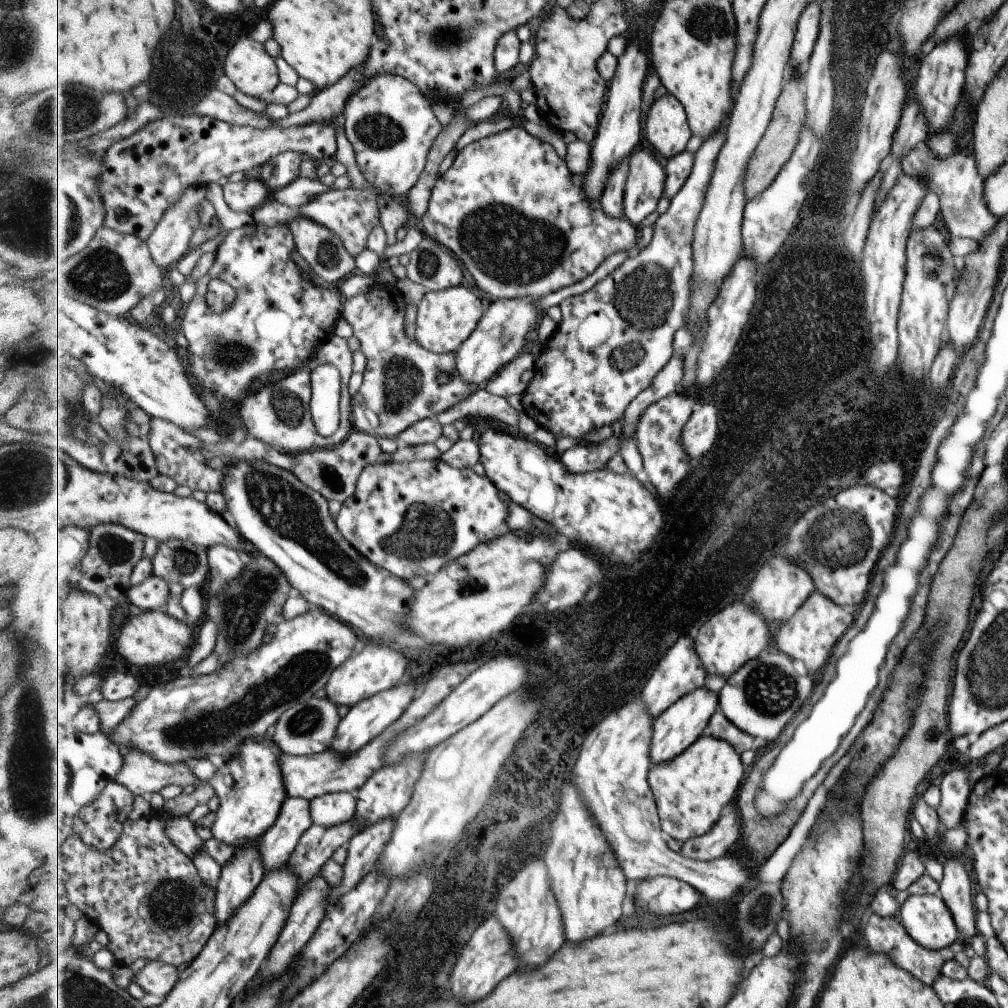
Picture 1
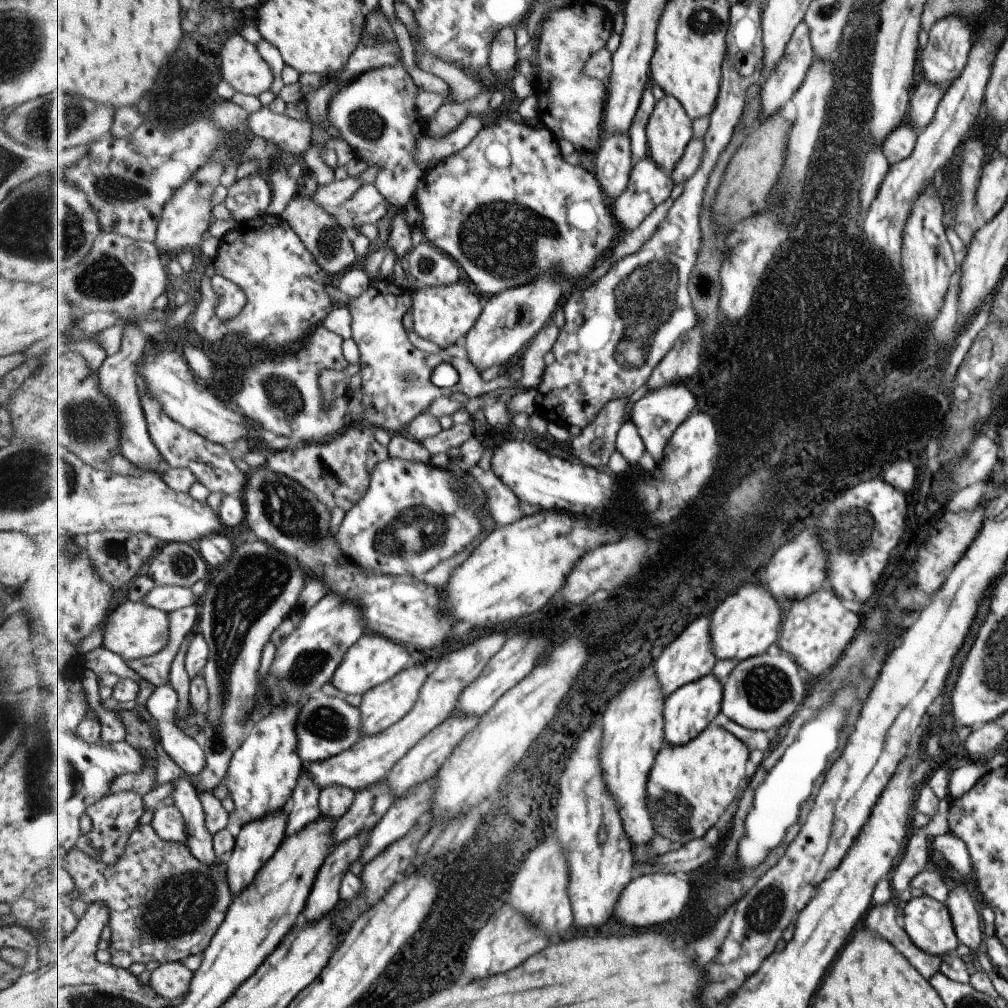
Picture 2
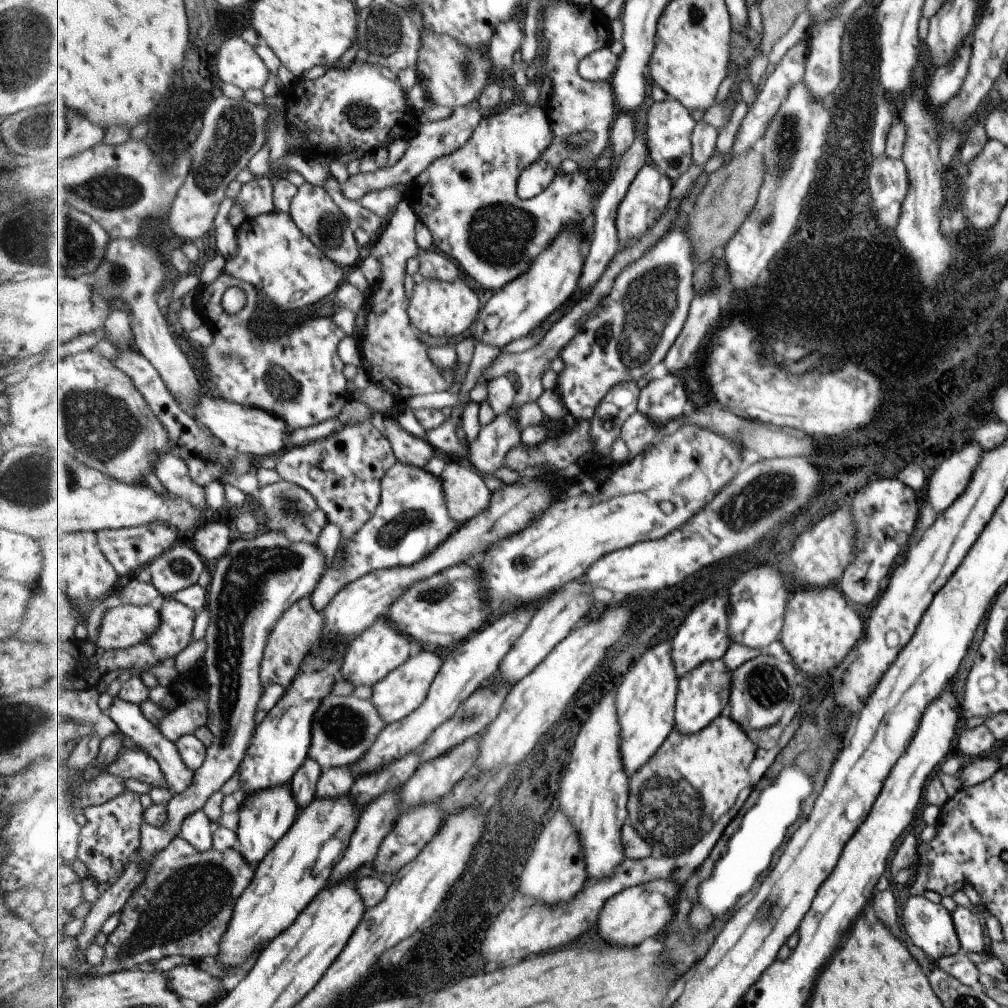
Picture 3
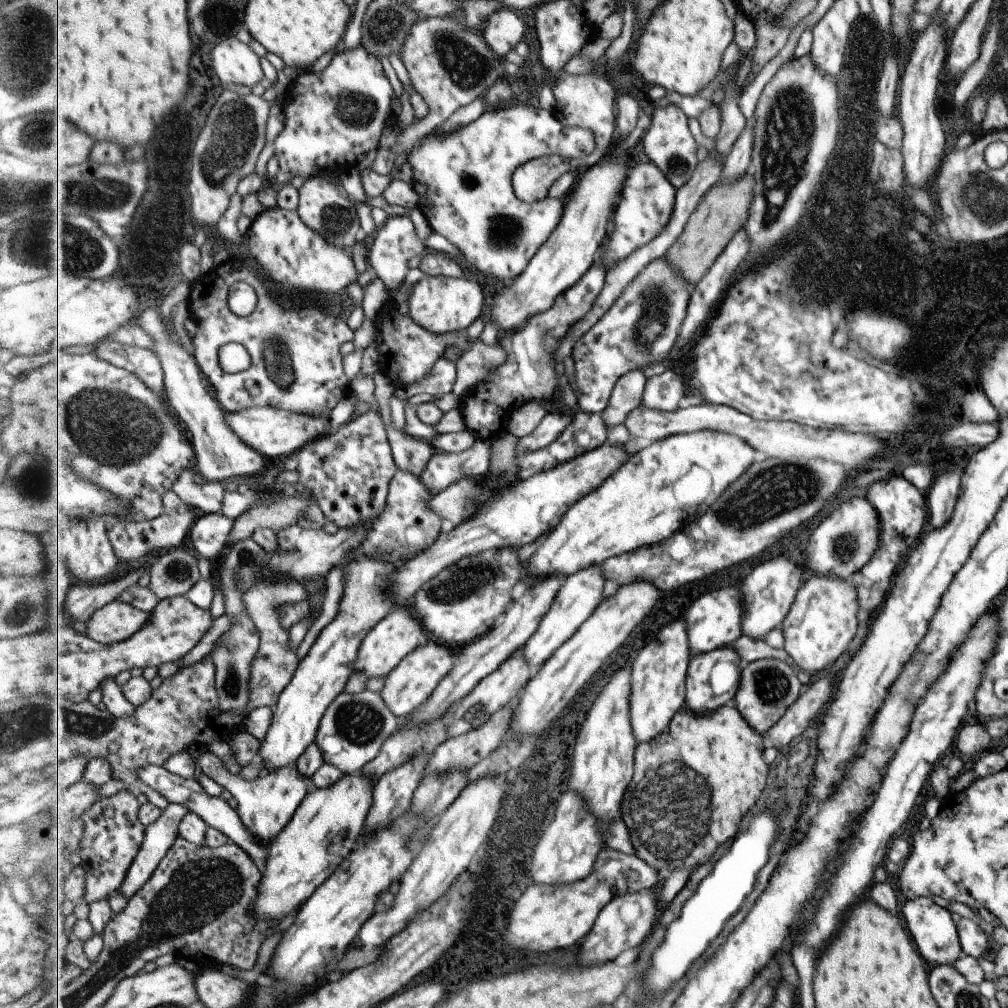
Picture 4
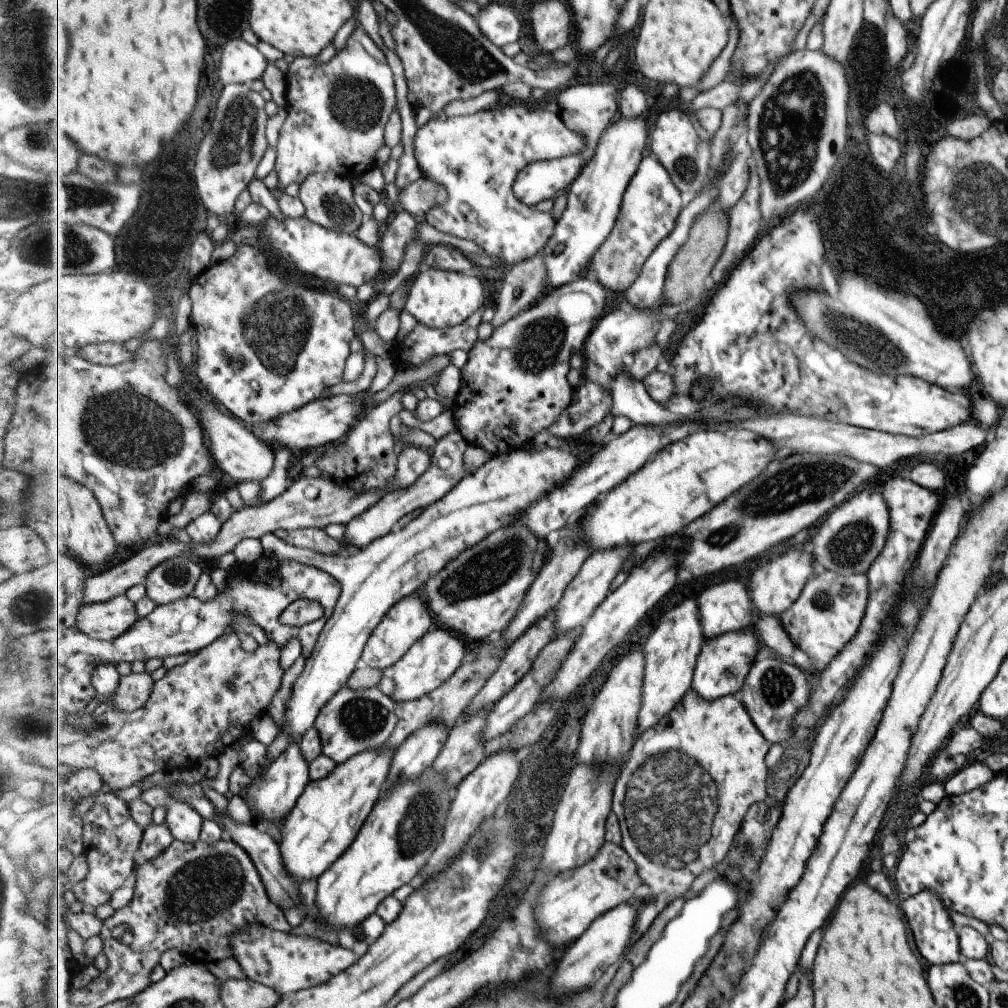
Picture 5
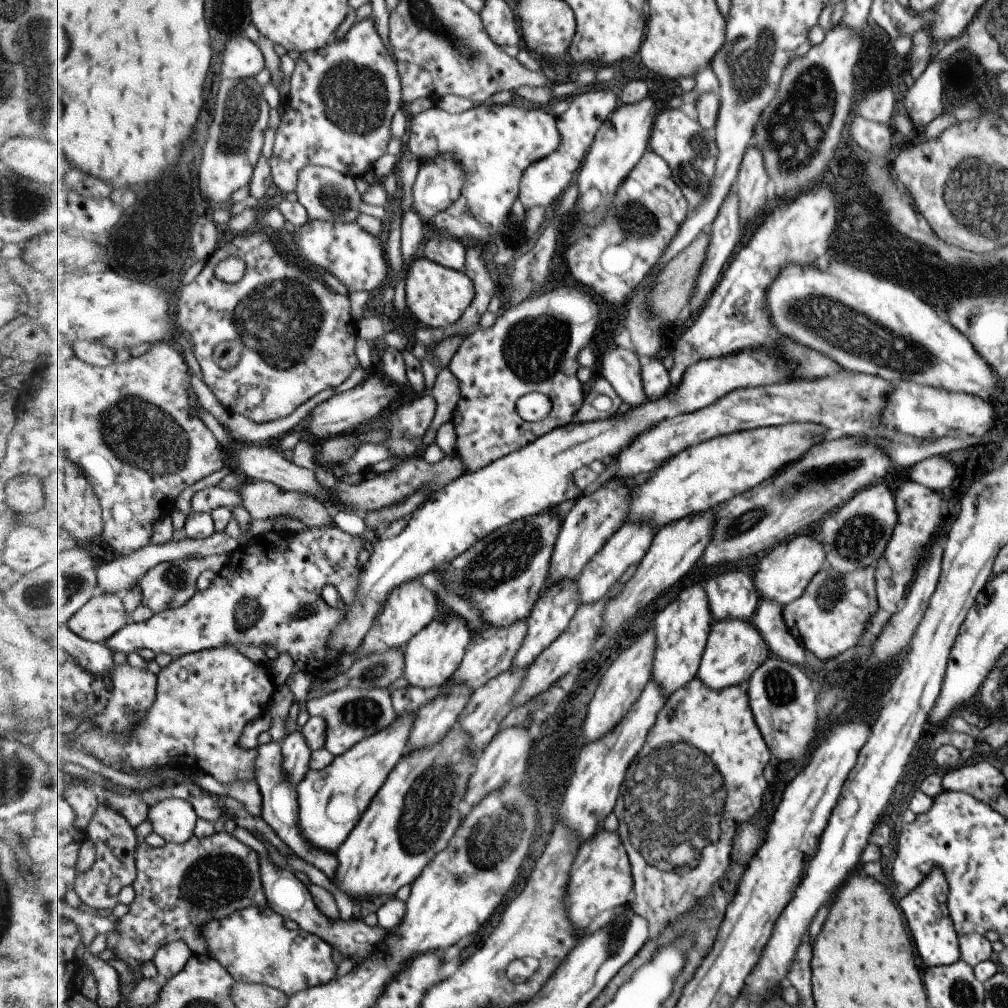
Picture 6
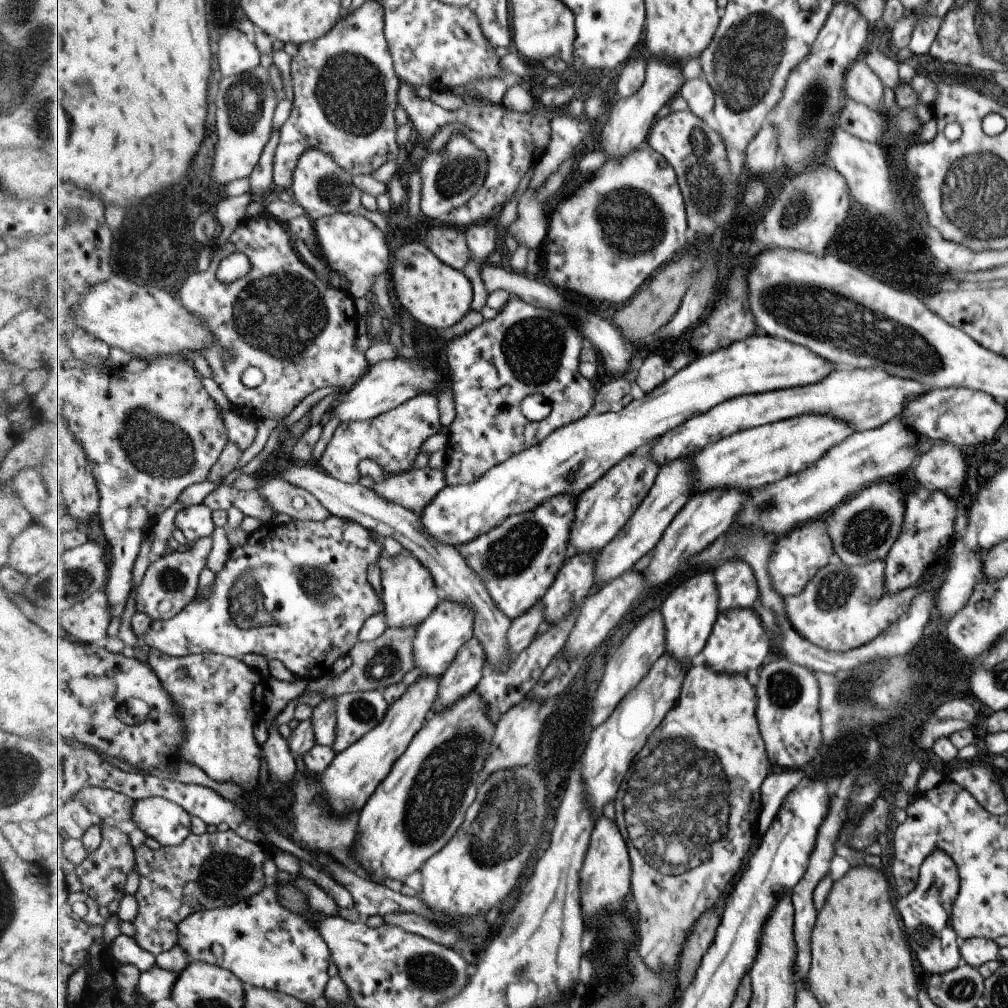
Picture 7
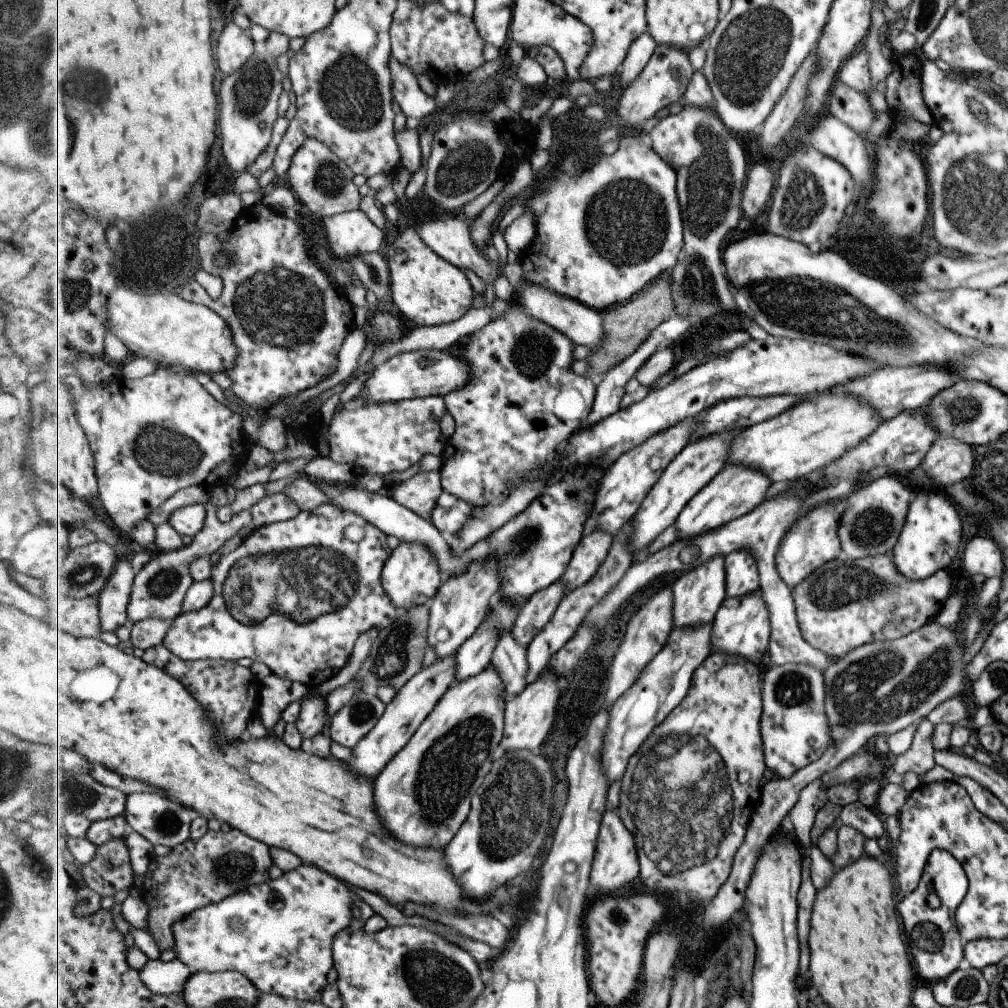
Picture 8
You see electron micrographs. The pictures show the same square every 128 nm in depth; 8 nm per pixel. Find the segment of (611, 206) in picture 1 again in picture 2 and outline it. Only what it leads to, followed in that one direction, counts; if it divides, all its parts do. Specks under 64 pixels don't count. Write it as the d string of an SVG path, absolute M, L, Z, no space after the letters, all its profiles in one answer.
M618 132L604 138L595 156L595 175L607 197L615 201L627 190L634 169L633 145L629 133Z

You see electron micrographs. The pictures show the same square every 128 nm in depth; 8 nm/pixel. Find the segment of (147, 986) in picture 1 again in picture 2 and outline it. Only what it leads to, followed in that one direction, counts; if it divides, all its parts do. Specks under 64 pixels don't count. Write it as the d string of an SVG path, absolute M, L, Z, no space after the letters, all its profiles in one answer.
M183 961L160 964L153 970L149 982L159 996L169 1000L179 1000L188 995L194 972Z

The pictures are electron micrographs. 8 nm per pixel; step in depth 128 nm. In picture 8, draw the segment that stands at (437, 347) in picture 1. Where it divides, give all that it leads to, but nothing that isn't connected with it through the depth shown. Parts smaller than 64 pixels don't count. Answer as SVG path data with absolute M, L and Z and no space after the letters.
M408 226L390 245L387 261L390 268L391 296L398 310L421 327L436 327L454 323L465 316L473 306L473 291L469 278L461 269L435 252Z

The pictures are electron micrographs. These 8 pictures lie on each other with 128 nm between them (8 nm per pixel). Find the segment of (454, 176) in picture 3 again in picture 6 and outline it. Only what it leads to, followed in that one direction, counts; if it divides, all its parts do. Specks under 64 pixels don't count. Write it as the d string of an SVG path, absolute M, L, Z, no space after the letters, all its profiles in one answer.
M483 103L459 114L451 114L433 104L429 109L411 117L410 130L405 141L405 148L421 162L432 161L441 155L453 155L458 163L464 166L468 174L461 198L431 220L438 230L445 230L452 237L462 240L467 245L471 243L487 245L493 241L501 246L509 245L516 250L519 248L519 252L528 249L530 242L528 240L527 243L524 240L522 223L509 222L509 213L511 204L515 202L515 198L520 196L522 175L532 164L545 159L561 146L562 134L556 115L552 116L549 112L543 112L539 108L527 108L527 106L510 103L502 105Z

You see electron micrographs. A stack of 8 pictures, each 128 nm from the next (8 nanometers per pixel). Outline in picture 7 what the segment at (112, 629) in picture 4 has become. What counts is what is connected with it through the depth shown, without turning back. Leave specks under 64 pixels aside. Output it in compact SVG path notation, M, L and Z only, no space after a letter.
M103 589L64 610L62 616L55 618L55 622L58 625L62 621L74 640L87 645L101 645L107 638L111 618L110 598Z

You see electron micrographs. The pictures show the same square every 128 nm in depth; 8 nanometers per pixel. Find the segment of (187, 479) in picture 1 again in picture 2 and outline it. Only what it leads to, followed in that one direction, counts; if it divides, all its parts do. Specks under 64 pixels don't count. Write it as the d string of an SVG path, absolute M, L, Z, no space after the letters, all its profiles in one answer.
M139 378L140 397L144 413L148 422L150 435L161 454L166 458L170 471L188 471L195 473L198 481L201 481L212 492L223 492L235 498L242 498L248 485L248 476L243 470L239 470L233 462L233 451L227 450L225 445L215 443L207 437L184 427L183 424L171 418L156 396L148 393L143 378Z

